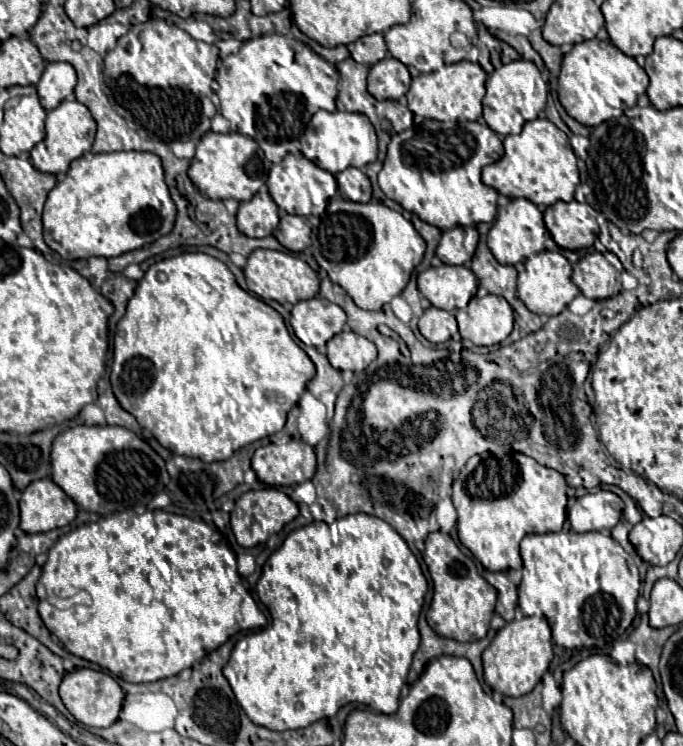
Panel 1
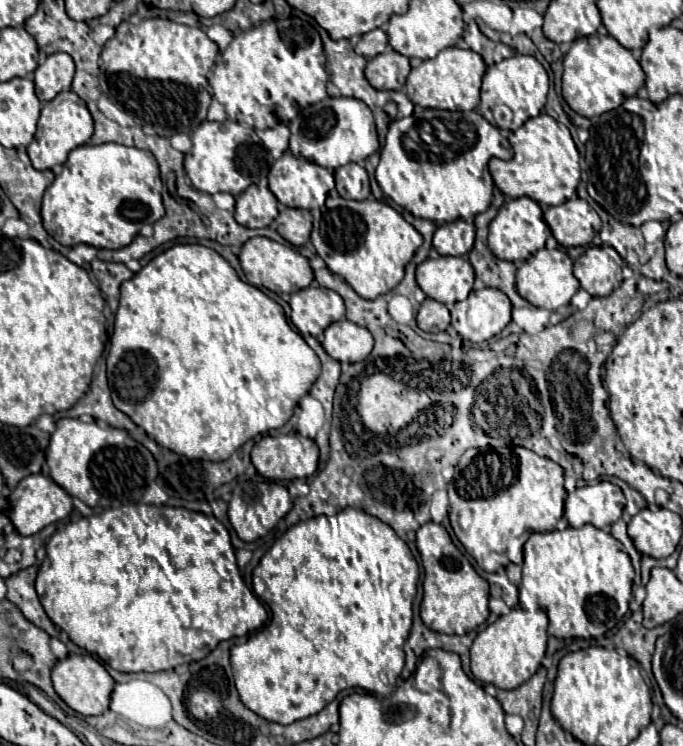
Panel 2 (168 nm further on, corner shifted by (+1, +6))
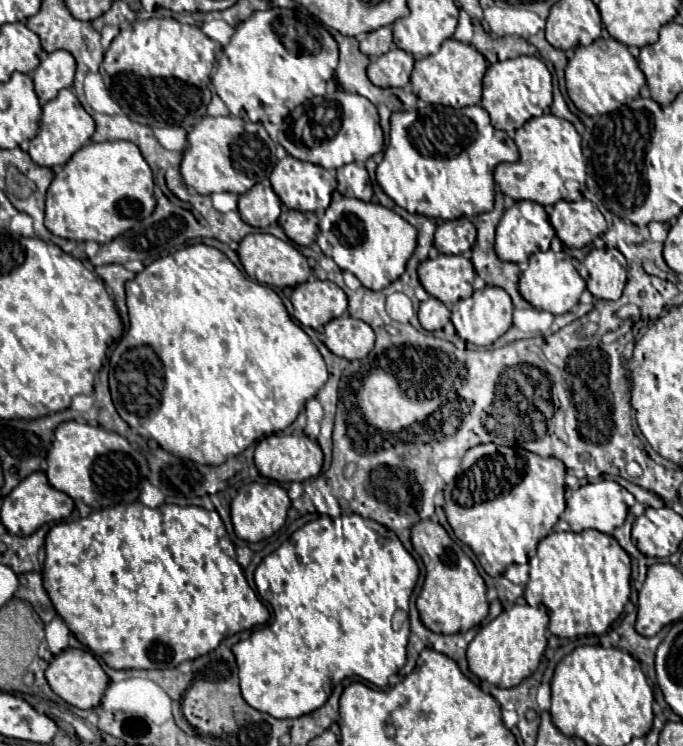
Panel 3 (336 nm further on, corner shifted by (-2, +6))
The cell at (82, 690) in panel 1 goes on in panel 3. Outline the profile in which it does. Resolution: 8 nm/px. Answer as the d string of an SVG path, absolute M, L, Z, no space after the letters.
M65 649L59 655L55 655L55 659L51 661L51 665L45 671L45 677L51 685L51 689L69 705L77 707L77 709L95 709L101 705L103 693L109 687L109 677L103 671L103 667L99 665L99 661L93 657L91 651L87 649Z

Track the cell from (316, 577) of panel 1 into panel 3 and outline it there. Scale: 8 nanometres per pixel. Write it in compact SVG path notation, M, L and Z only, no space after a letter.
M351 513L335 519L323 515L297 529L255 571L257 593L273 607L273 623L233 645L243 699L275 719L293 719L319 709L345 677L361 677L385 687L389 677L407 661L410 624L405 611L417 579L417 561L399 537L381 523Z

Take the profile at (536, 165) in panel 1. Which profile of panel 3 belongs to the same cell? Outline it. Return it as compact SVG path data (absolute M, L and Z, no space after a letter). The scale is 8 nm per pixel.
M541 115L529 119L515 133L515 145L519 149L517 163L501 163L495 169L495 181L501 191L515 201L535 201L541 205L555 205L561 199L571 201L575 195L567 191L567 181L583 185L587 178L587 160L581 153L581 137L575 127L555 115Z

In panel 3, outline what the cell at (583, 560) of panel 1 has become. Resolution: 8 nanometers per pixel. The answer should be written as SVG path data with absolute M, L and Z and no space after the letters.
M585 529L581 533L559 531L551 533L539 541L535 557L529 559L529 583L524 589L525 601L534 606L543 603L549 613L549 631L561 638L574 638L589 633L605 633L611 623L619 619L625 603L631 595L631 561L625 549L617 543L615 537L605 535L595 529Z

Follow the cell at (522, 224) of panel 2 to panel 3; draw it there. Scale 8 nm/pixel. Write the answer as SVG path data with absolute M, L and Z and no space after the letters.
M519 201L511 209L505 211L503 219L497 225L497 237L495 237L495 251L501 261L511 263L523 263L537 251L547 251L551 239L555 237L555 229L549 223L549 217L543 209L543 205L533 201Z

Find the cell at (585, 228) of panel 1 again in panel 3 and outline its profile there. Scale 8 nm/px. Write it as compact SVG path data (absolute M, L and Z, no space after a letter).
M587 199L555 203L549 221L565 247L585 247L607 231L605 217Z

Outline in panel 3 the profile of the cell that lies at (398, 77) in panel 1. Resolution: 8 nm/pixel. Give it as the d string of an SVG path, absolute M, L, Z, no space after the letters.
M393 47L385 55L377 57L367 67L367 77L377 87L405 87L413 71L413 57L403 49Z

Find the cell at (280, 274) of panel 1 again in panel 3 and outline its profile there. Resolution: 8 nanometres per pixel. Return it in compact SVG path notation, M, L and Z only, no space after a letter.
M255 233L255 235L247 235L237 249L237 255L243 263L243 269L247 271L247 275L259 283L267 283L269 287L295 287L305 283L311 277L311 267L307 263L307 257L303 257L291 243L281 241L273 235L267 233Z

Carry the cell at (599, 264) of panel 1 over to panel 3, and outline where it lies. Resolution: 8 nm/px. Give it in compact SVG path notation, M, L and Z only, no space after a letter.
M594 248L577 271L595 299L619 299L627 281L627 261L620 251Z

